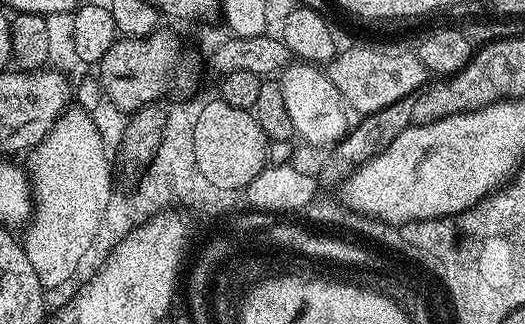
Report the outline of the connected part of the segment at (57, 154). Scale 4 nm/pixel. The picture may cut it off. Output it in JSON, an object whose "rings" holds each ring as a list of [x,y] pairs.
{"rings":[[[69,107],[64,110],[64,113],[54,123],[54,127],[50,127],[50,131],[38,142],[36,148],[31,150],[29,161],[26,161],[26,169],[30,174],[30,180],[32,182],[32,200],[35,202],[32,210],[32,220],[28,222],[26,228],[22,234],[22,244],[25,249],[25,253],[28,259],[30,259],[31,266],[34,267],[35,274],[38,275],[38,279],[41,280],[42,285],[55,284],[56,281],[64,279],[62,277],[62,263],[64,263],[64,257],[70,255],[70,241],[76,241],[76,249],[80,253],[80,247],[86,243],[86,229],[92,227],[92,225],[102,225],[105,220],[104,212],[108,209],[108,204],[112,201],[112,169],[108,166],[108,153],[104,150],[104,137],[100,134],[100,129],[96,126],[97,118],[91,113],[87,113],[85,109],[79,107]]]}

